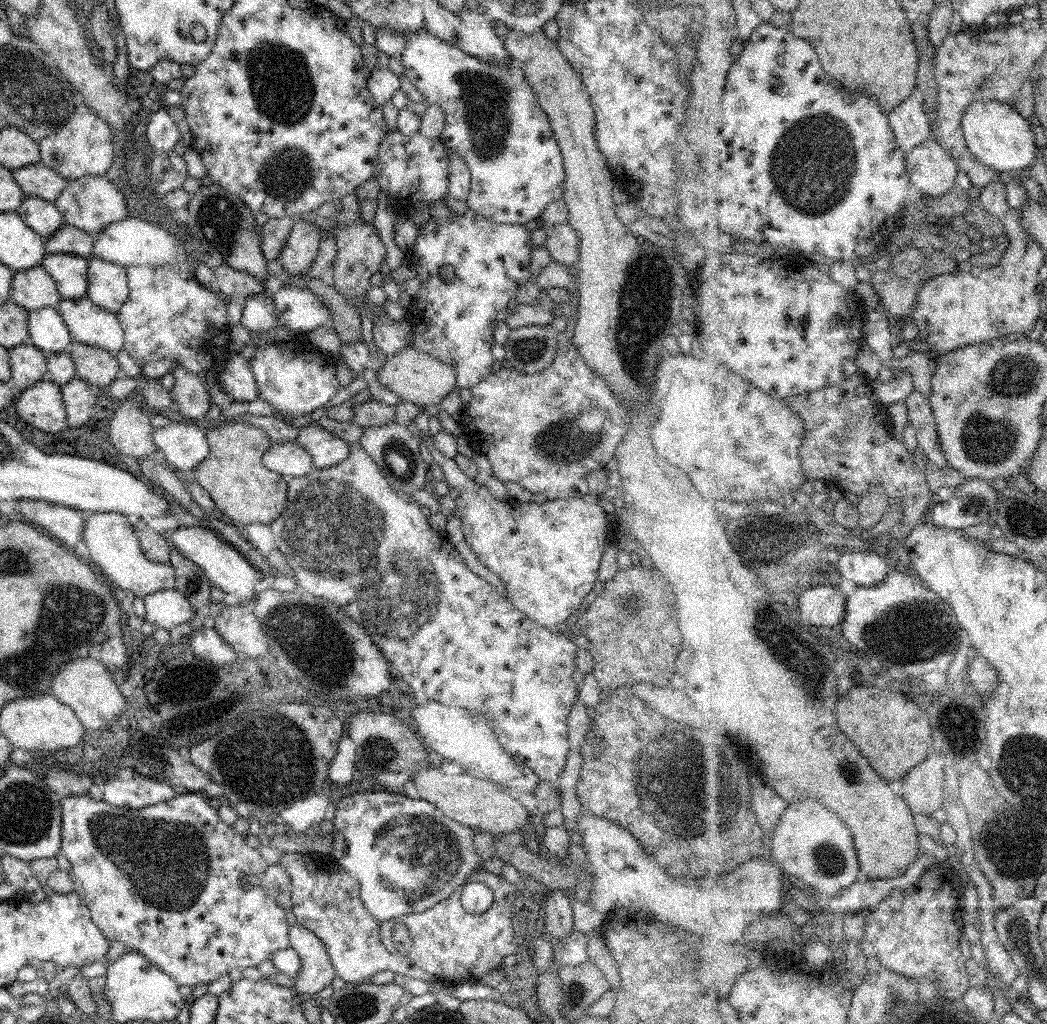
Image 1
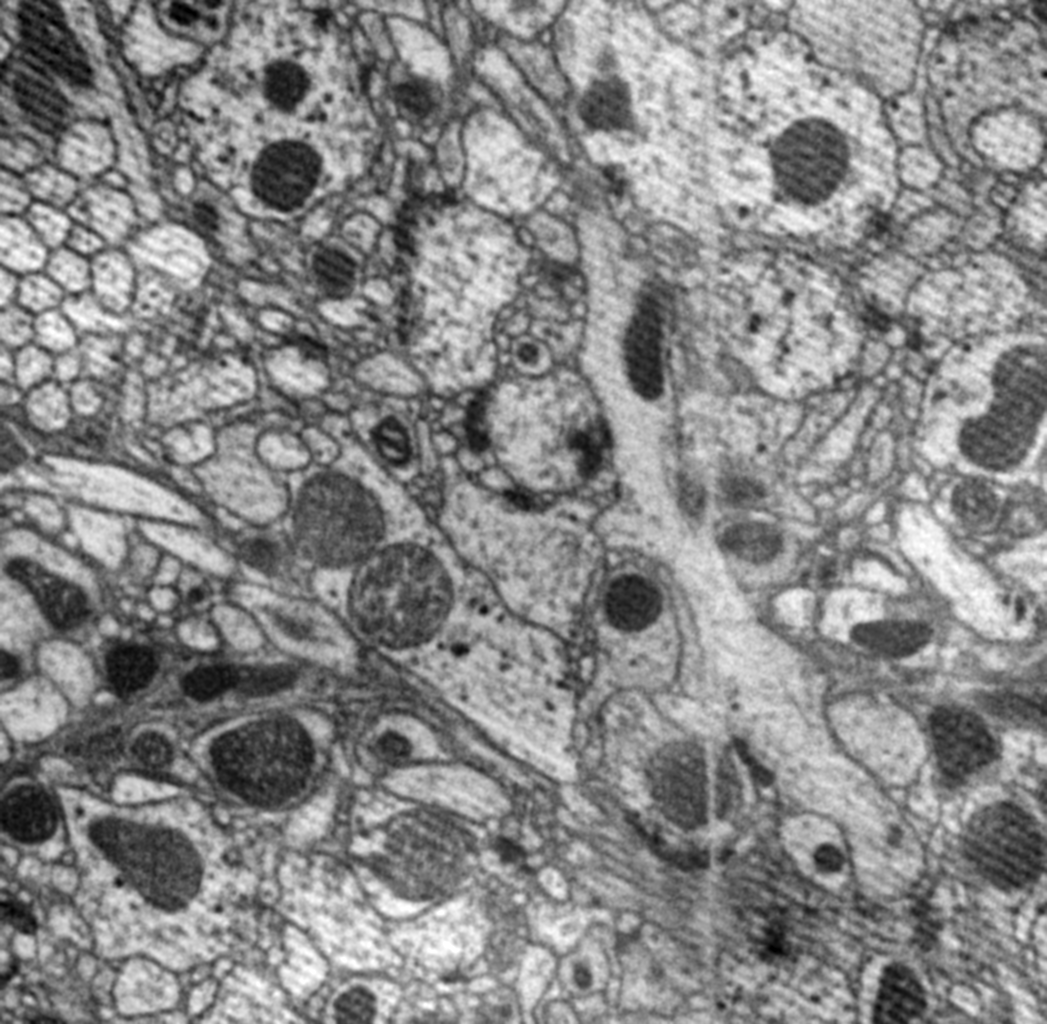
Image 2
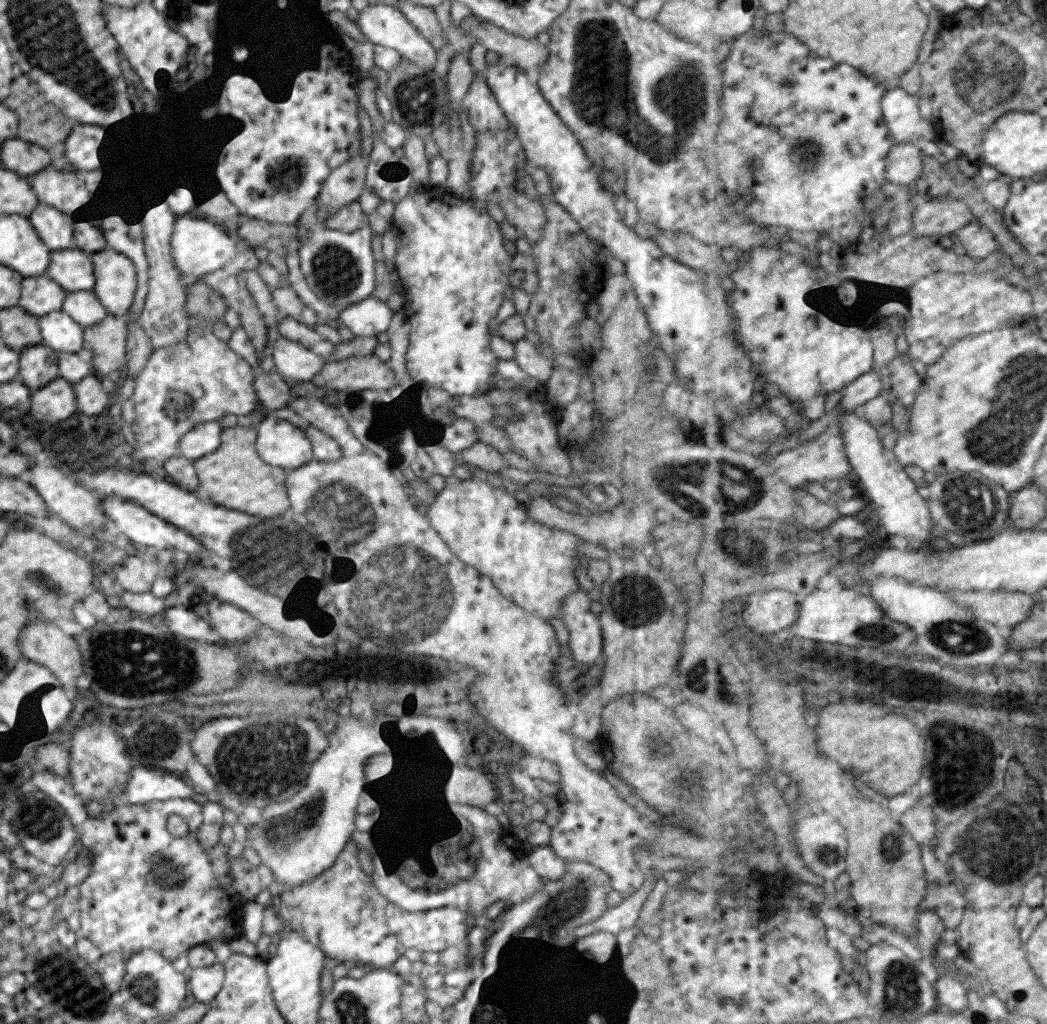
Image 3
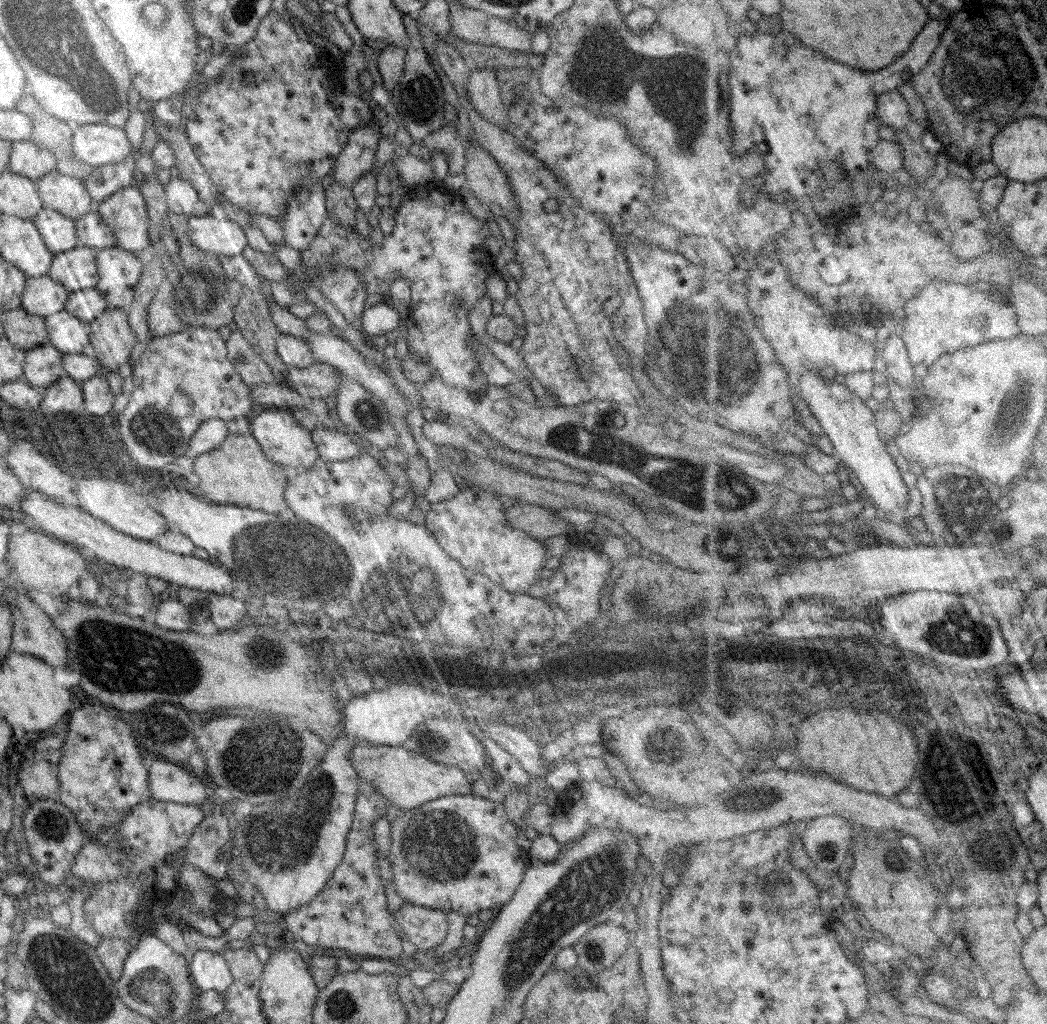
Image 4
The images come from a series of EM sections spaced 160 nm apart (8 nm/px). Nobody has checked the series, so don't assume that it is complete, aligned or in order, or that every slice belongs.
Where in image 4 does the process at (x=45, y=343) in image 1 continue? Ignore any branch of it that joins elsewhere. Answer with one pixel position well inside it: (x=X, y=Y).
(x=67, y=335)

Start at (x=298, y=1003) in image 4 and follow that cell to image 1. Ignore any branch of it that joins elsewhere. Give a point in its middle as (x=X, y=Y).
(x=315, y=972)

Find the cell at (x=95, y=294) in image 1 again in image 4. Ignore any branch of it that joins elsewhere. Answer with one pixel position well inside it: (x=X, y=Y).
(x=118, y=271)

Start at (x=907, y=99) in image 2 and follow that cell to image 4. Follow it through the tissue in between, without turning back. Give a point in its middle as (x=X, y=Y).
(x=894, y=110)

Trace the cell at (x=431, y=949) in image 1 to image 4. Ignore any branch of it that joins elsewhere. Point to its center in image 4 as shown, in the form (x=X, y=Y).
(x=424, y=928)

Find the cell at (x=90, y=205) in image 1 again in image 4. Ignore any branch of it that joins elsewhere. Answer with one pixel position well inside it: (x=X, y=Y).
(x=125, y=212)

